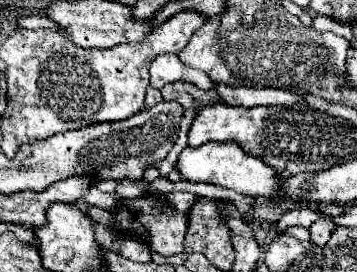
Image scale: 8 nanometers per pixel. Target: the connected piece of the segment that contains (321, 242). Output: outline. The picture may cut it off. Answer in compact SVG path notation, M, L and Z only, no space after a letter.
M318 220L310 226L310 240L316 246L326 246L326 242L332 238L332 232L338 228L338 224L332 224L330 220Z

